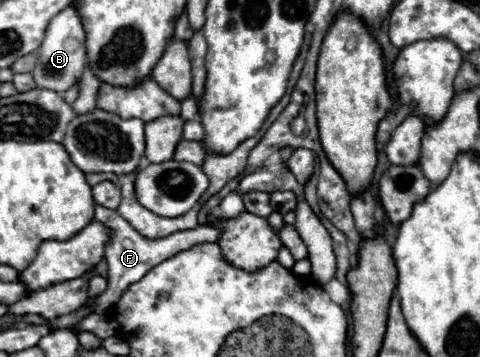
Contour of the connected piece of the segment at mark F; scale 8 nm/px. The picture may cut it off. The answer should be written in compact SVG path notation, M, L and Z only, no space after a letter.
M96 206L96 216L94 216L94 220L106 224L106 226L112 228L112 232L114 232L110 244L106 246L108 288L106 288L104 294L100 294L98 298L94 298L92 304L86 304L86 306L82 306L80 310L68 314L68 316L60 316L60 318L52 320L50 326L54 326L54 328L74 328L76 322L82 320L84 316L88 316L90 312L104 314L106 310L110 310L110 308L116 304L116 300L120 300L122 292L124 292L130 284L138 282L150 268L154 268L156 264L160 264L160 262L172 258L174 254L178 254L178 252L182 252L182 250L188 250L188 248L192 248L192 246L196 246L196 244L218 242L218 240L220 240L220 234L222 234L220 228L214 228L214 226L198 226L198 228L192 228L192 230L180 230L180 232L174 232L174 234L170 234L170 236L166 236L166 238L150 240L150 238L142 236L138 230L134 230L134 228L132 228L132 226L130 226L116 210L108 210L108 208L100 208L100 206Z

